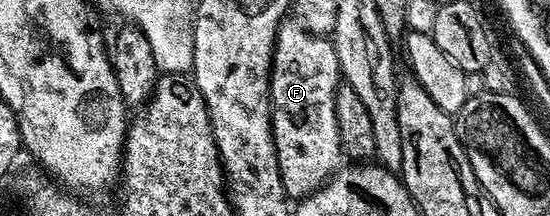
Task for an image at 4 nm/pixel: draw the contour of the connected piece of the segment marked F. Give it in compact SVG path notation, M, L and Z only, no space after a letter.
M284 20L280 22L279 29L275 32L275 51L271 56L271 131L273 132L273 140L277 148L277 164L281 168L281 180L283 181L283 187L288 199L298 200L300 198L307 198L315 190L321 189L327 182L327 179L336 170L340 169L341 163L344 161L343 141L337 128L337 112L335 111L335 93L339 85L341 85L341 75L334 41L330 37L321 34L311 34L304 28L302 22L298 20Z

